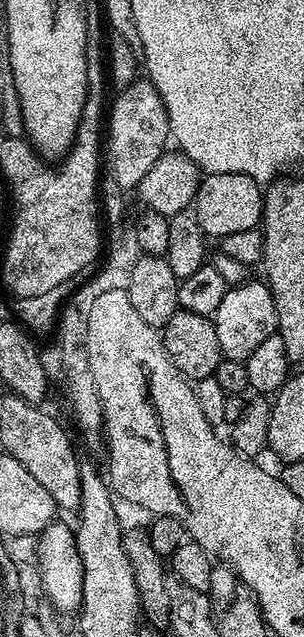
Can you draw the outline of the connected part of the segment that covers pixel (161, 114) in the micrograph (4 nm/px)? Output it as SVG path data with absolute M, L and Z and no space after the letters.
M136 80L124 90L118 91L114 97L115 103L112 106L110 103L109 117L105 122L105 170L111 173L120 191L131 192L138 187L141 176L145 176L165 152L163 141L169 138L167 109L163 107L163 97L155 91L155 85L149 80Z

